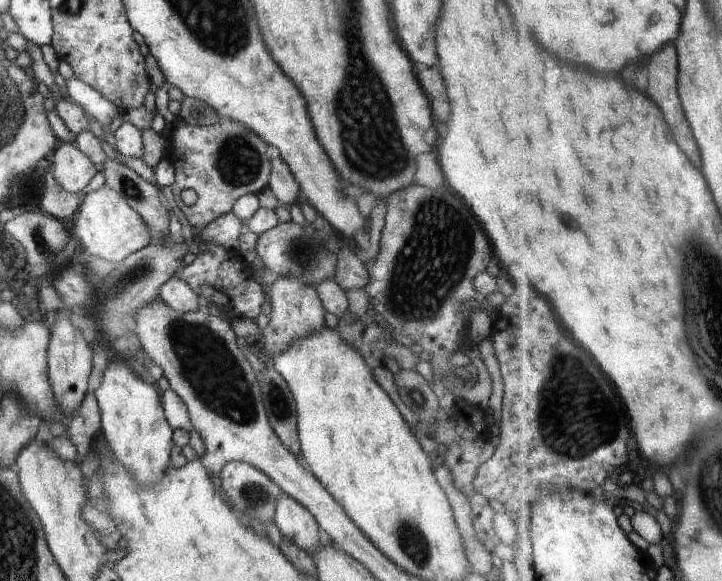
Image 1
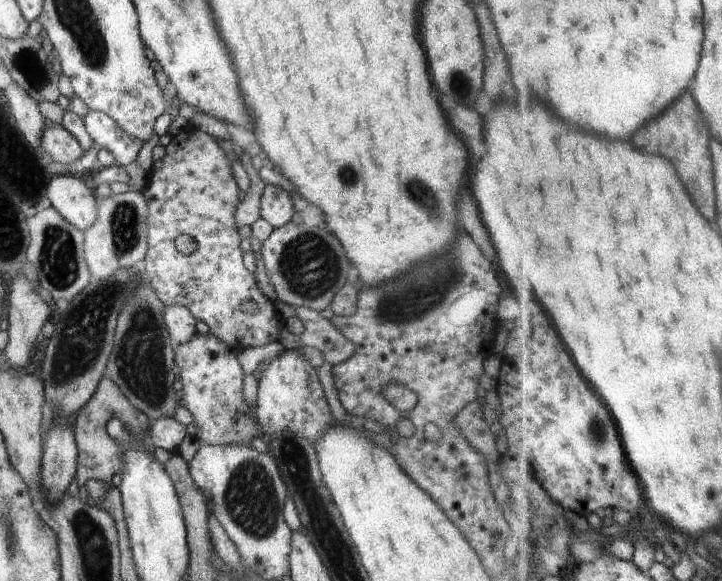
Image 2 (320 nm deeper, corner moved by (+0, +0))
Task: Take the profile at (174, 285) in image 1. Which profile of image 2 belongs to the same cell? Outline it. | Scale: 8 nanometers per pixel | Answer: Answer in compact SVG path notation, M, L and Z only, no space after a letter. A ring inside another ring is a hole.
M182 305L167 306L164 309L163 317L174 344L186 344L197 334L195 325L197 320L186 307Z

